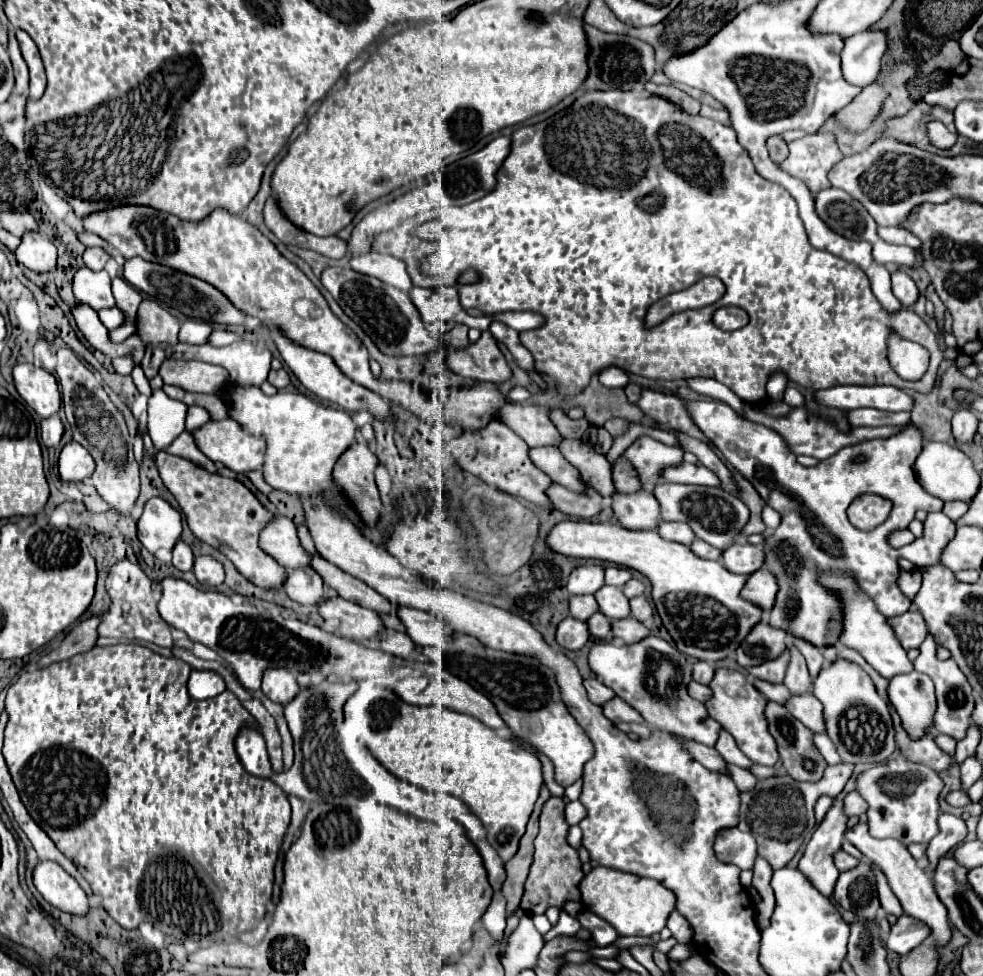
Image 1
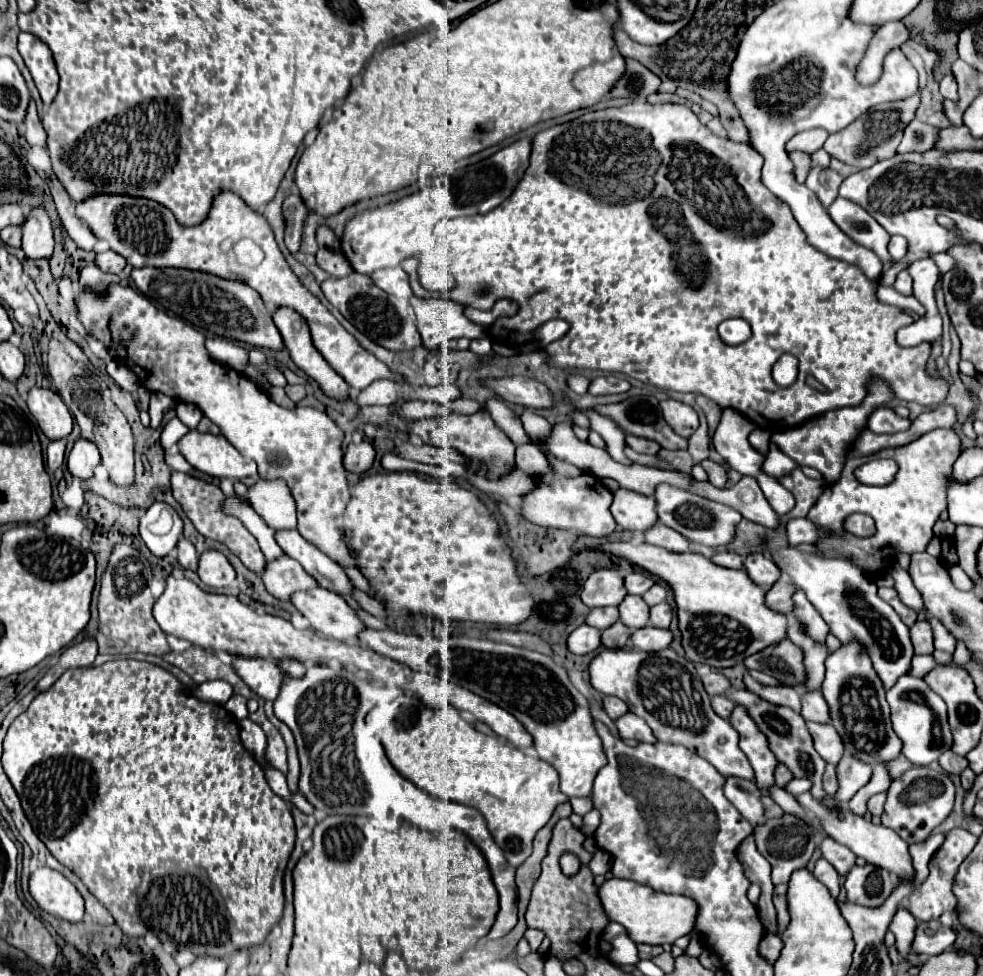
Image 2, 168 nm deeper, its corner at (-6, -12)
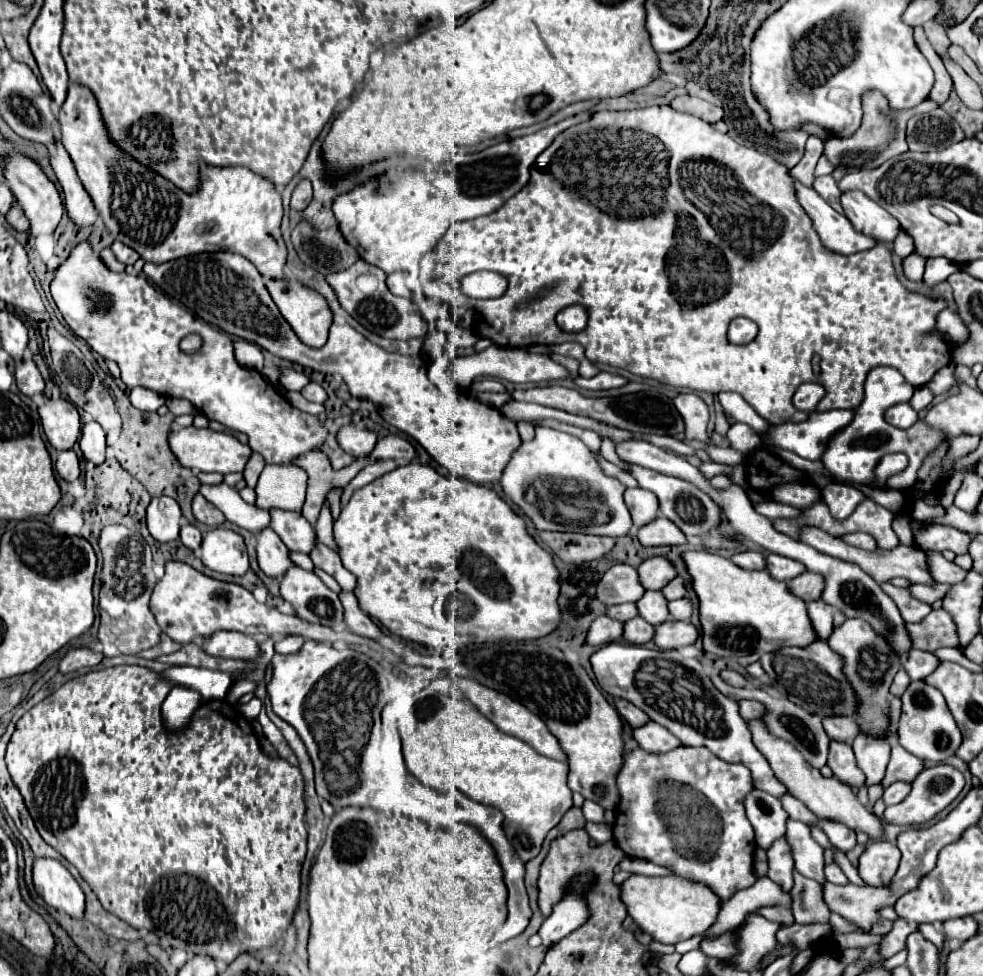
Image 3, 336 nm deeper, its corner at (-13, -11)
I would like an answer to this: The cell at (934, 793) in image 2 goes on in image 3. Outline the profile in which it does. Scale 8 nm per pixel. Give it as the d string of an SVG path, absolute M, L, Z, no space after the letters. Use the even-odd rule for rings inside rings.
M938 763L934 767L928 767L912 781L912 791L902 803L886 807L884 817L888 823L902 825L902 827L914 825L914 823L924 823L924 821L932 819L938 811L942 811L946 805L950 805L960 795L960 791L964 789L964 783L966 783L964 775L948 763Z

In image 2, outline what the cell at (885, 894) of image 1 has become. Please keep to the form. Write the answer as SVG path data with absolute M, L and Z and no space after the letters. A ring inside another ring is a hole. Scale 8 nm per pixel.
M899 906L897 908L897 914L893 916L893 922L891 922L889 928L891 928L891 932L897 938L897 942L895 942L897 950L903 956L907 956L909 954L909 948L911 948L911 940L915 936L915 918L911 916L911 912L907 908Z

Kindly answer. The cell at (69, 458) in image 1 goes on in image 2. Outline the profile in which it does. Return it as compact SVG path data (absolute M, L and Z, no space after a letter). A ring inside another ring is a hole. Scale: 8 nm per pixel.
M77 440L73 450L69 452L67 468L73 478L89 480L93 478L93 472L99 466L99 462L101 458L99 458L99 450L95 448L95 444L91 444L89 440Z

